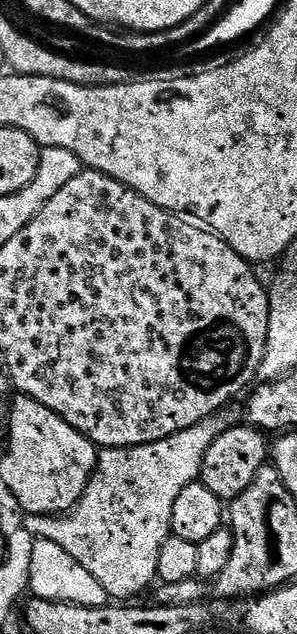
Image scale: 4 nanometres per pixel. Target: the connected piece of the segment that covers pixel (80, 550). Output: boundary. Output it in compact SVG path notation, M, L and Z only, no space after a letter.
M220 417L204 418L190 428L166 436L166 440L117 450L101 449L96 459L96 471L92 473L80 503L59 516L34 514L25 517L23 529L29 530L37 539L50 540L58 544L58 548L66 548L66 552L70 552L70 556L74 556L74 560L78 560L78 564L82 564L82 568L86 568L86 572L106 588L109 599L139 599L136 597L157 581L158 552L162 552L162 544L172 534L174 504L182 488L199 479L202 462L206 460L210 446L230 426L229 421Z

